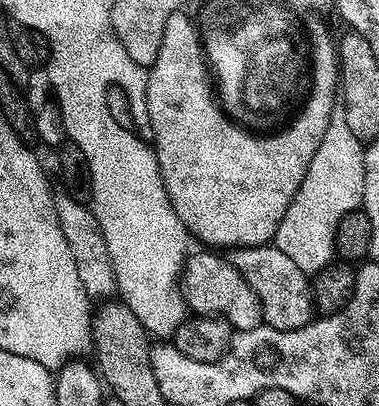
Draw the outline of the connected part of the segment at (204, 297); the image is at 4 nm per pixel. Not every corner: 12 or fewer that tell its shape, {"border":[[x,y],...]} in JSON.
{"border":[[189,254],[182,276],[197,316],[237,332],[261,326],[260,298],[231,258]]}

